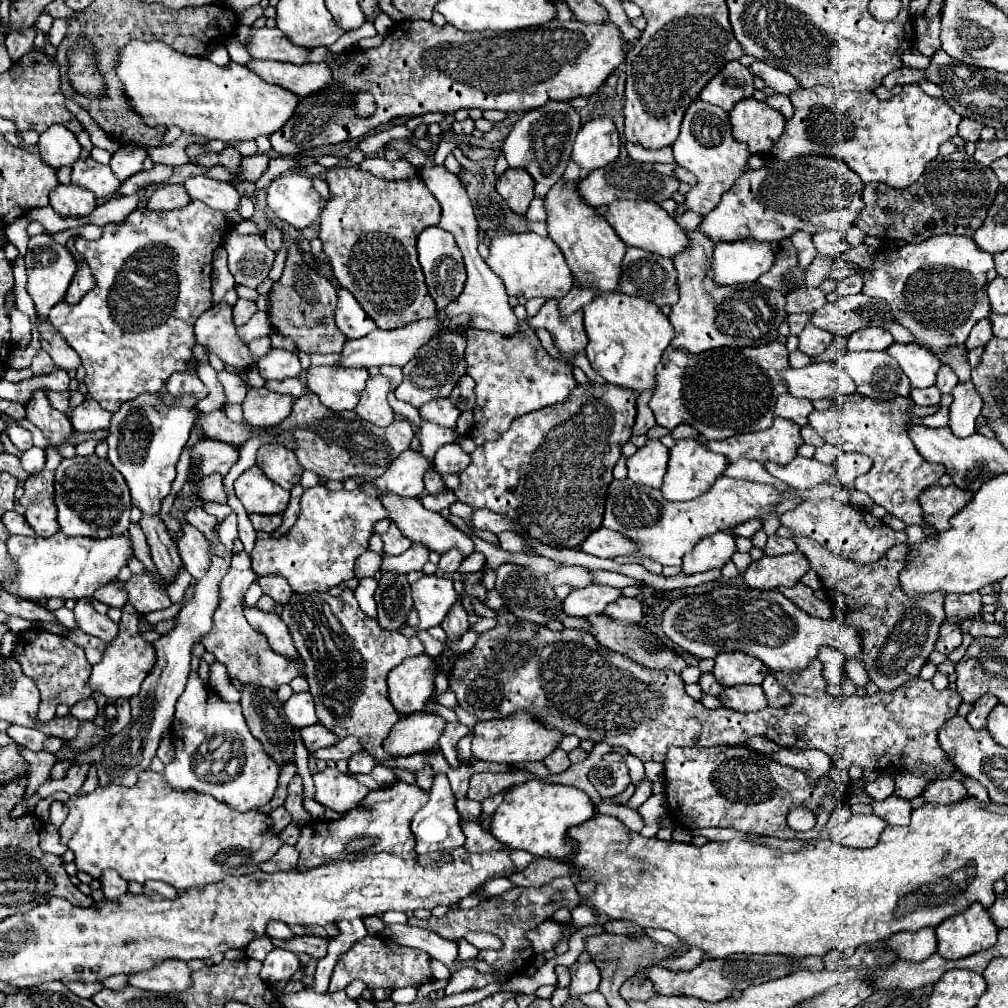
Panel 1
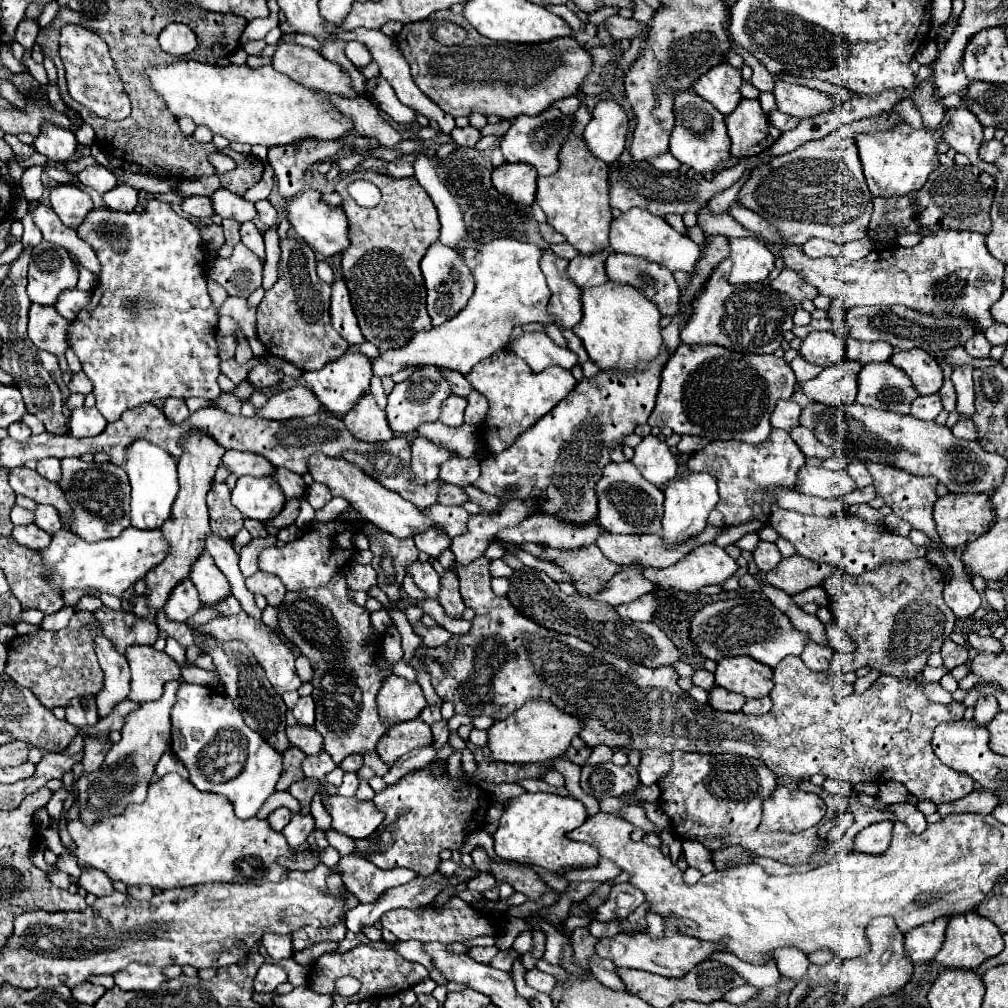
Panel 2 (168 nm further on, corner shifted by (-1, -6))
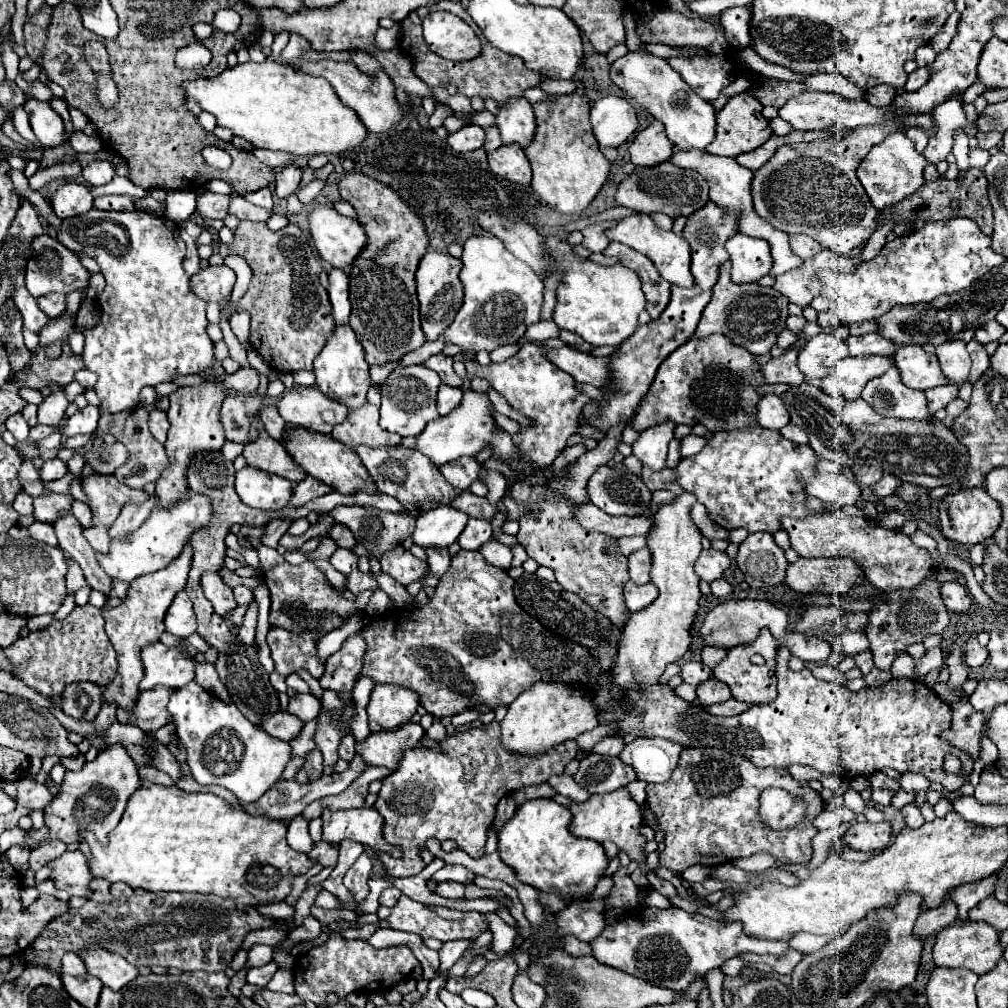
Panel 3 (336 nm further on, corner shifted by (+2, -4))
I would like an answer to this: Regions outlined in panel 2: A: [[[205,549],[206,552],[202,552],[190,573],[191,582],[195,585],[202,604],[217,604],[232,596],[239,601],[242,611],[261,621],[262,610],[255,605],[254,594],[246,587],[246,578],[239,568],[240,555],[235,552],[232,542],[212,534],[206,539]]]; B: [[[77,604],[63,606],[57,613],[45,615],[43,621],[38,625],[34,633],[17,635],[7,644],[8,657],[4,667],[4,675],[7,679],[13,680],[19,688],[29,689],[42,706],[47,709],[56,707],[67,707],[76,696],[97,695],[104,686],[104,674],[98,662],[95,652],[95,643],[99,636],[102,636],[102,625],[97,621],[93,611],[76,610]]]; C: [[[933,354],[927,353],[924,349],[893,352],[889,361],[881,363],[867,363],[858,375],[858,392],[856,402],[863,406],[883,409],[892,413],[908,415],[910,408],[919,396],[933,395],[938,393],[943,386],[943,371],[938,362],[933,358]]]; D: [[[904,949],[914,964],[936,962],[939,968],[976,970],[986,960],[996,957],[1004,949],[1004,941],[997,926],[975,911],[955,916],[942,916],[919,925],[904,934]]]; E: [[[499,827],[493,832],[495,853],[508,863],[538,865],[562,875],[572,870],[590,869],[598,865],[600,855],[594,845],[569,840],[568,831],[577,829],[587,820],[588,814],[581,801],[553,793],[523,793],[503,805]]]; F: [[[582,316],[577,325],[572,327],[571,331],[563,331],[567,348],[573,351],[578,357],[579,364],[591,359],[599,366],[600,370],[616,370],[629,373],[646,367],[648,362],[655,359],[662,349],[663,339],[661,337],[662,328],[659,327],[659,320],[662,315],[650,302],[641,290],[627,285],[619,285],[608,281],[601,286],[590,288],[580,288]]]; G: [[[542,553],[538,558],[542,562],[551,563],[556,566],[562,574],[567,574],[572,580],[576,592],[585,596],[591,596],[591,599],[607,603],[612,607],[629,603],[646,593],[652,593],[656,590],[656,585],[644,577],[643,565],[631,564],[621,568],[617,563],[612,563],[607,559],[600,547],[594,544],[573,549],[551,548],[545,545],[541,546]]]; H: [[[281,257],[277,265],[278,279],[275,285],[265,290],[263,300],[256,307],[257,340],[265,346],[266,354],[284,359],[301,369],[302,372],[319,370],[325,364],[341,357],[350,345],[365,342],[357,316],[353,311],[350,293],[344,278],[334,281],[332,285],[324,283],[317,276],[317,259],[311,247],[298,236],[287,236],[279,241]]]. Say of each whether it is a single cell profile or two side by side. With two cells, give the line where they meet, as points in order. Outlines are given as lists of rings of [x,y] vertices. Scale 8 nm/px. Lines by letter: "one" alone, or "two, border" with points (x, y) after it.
A: two, border (206, 552), (225, 577), (232, 595)
B: two, border (76, 610), (63, 628), (58, 630), (41, 629)
C: two, border (889, 362), (898, 366), (906, 374), (912, 386), (920, 395)
D: two, border (950, 916), (944, 930), (940, 949), (934, 955), (934, 959)
E: one
F: two, border (570, 331), (580, 338), (590, 358)
G: two, border (621, 569), (597, 593), (591, 596)
H: two, border (331, 285), (329, 301), (330, 325), (349, 345)

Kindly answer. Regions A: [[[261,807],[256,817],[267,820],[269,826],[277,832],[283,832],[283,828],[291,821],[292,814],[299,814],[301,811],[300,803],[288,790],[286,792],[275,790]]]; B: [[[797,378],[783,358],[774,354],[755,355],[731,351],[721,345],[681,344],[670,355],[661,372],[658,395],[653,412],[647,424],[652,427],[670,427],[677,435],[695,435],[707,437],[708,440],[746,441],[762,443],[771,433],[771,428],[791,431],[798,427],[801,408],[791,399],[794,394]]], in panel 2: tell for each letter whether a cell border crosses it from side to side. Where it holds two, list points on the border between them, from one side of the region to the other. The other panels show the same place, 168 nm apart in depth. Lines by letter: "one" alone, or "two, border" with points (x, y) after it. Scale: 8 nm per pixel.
A: two, border (292, 813), (286, 806), (279, 806), (266, 819)
B: two, border (790, 398), (779, 399), (775, 403), (769, 417), (772, 427)

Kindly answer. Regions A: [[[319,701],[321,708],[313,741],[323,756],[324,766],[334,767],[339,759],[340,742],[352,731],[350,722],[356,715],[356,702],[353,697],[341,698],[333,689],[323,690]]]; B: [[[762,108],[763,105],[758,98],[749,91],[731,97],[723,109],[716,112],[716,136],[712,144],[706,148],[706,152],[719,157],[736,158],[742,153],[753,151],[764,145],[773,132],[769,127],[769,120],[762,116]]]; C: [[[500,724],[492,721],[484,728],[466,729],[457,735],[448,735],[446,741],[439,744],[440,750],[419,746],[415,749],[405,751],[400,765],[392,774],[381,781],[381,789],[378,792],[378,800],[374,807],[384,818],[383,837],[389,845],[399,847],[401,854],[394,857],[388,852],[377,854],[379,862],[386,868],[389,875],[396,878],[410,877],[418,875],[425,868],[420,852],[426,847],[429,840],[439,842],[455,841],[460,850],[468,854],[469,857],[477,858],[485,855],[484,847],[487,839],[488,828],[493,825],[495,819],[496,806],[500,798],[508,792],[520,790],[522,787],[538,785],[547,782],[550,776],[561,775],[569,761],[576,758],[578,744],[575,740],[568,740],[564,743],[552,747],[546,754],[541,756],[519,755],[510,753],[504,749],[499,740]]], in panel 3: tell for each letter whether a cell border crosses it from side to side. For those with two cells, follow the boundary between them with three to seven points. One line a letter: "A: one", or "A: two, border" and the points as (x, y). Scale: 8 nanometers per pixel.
A: one
B: one
C: one

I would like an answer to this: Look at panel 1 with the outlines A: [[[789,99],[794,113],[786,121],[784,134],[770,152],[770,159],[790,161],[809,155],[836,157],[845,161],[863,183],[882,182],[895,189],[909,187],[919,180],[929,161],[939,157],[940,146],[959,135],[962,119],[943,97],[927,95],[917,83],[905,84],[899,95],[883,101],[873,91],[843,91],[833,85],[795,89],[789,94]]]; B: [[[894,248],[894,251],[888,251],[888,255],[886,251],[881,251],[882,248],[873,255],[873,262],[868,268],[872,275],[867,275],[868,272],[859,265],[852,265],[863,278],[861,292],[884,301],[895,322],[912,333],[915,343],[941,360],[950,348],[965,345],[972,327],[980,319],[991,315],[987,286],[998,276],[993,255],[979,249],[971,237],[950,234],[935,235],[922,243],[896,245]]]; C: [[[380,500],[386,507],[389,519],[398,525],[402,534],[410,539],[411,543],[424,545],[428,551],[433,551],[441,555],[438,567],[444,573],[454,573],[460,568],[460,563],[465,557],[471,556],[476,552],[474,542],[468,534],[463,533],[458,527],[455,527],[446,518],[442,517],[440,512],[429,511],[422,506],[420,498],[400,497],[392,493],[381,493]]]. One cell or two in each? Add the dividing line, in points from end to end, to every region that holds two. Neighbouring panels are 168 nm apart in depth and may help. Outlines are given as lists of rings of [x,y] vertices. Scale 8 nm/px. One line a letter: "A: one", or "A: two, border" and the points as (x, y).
A: one
B: one
C: two, border (441, 555), (448, 549), (455, 548), (464, 557)

